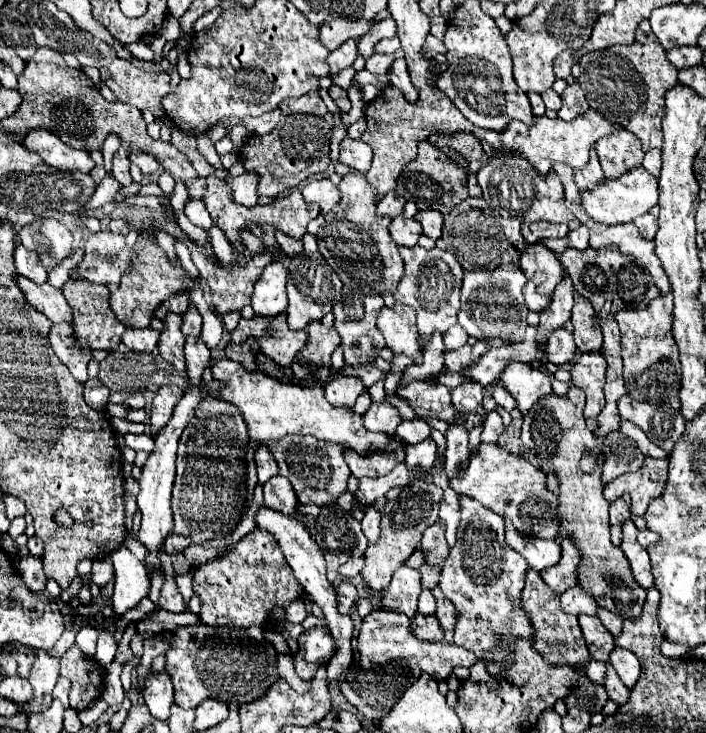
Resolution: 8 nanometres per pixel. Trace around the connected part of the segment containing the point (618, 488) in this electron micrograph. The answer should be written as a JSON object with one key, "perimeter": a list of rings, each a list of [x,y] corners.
{"perimeter":[[[648,457],[636,473],[624,473],[614,481],[604,485],[604,497],[616,501],[620,495],[628,493],[632,497],[632,515],[644,515],[652,499],[662,495],[666,485],[668,461],[658,461]]]}

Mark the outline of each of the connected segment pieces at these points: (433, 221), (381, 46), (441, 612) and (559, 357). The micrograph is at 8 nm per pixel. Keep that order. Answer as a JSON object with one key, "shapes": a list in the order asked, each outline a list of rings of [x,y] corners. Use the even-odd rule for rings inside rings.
{"shapes":[[[[436,210],[418,211],[415,215],[422,226],[422,233],[425,236],[438,239],[442,235],[442,213]]],[[[392,37],[392,39],[378,41],[374,47],[374,53],[396,53],[398,49],[400,49],[400,41],[398,41],[398,37]]],[[[434,587],[432,593],[434,593],[434,597],[436,597],[436,605],[438,605],[436,617],[438,617],[440,625],[442,625],[442,629],[444,629],[444,631],[452,631],[452,629],[456,627],[456,621],[458,621],[456,607],[444,597],[444,593],[440,593],[440,587]]],[[[558,329],[548,339],[546,361],[556,363],[556,365],[568,363],[568,361],[572,361],[574,351],[576,351],[576,343],[574,343],[572,335],[568,331],[564,331],[564,329]]]]}

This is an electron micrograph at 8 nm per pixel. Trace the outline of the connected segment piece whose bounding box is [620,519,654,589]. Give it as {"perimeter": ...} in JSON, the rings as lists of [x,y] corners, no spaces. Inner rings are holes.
{"perimeter":[[[624,521],[622,523],[622,545],[620,549],[624,551],[624,555],[628,557],[630,565],[632,565],[632,573],[634,573],[634,579],[638,581],[638,585],[650,589],[654,585],[654,579],[652,579],[652,573],[650,573],[650,559],[648,559],[648,553],[646,549],[636,541],[636,535],[638,535],[638,527],[634,525],[634,521]]]}

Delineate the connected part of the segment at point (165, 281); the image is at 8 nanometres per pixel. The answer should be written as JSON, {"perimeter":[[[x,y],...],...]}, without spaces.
{"perimeter":[[[140,243],[140,253],[132,261],[132,273],[122,277],[120,287],[110,295],[110,307],[114,309],[114,313],[118,313],[120,321],[126,321],[134,329],[142,329],[148,327],[156,305],[166,301],[174,293],[186,293],[190,289],[192,283],[188,281],[186,271],[182,269],[180,263],[172,265],[166,259],[164,251],[154,243],[146,243],[146,245]]]}

